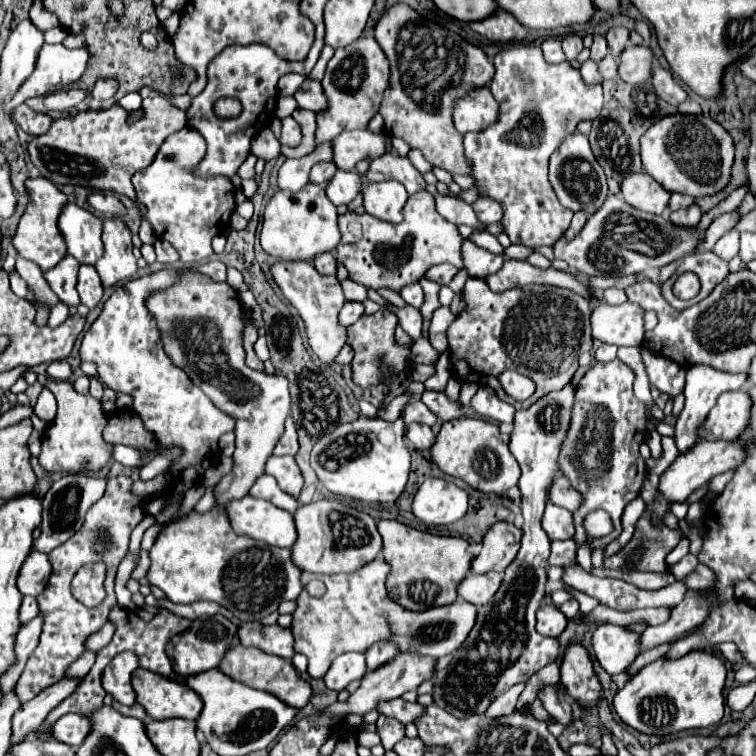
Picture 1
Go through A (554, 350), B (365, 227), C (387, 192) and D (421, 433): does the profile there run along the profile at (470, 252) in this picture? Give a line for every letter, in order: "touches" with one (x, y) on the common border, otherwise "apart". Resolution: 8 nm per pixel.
A: touches (477, 277)
B: touches (461, 254)
C: apart
D: apart

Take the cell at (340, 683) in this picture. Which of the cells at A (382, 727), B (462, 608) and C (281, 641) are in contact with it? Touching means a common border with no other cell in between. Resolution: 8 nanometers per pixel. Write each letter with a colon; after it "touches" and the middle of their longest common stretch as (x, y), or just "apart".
A: apart
B: touches (337, 657)
C: apart

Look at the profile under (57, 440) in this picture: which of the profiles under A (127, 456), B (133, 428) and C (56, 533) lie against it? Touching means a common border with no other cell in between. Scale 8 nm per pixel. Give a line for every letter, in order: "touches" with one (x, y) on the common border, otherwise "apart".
A: touches (110, 454)
B: touches (102, 433)
C: touches (79, 472)

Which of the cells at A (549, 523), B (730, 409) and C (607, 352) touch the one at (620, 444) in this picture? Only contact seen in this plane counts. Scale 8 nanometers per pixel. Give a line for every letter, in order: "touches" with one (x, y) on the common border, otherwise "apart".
A: touches (573, 525)
B: apart
C: touches (606, 361)

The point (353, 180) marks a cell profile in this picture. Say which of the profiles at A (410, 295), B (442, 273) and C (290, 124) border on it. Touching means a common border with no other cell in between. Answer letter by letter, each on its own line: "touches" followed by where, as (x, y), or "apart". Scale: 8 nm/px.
A: apart
B: apart
C: apart

